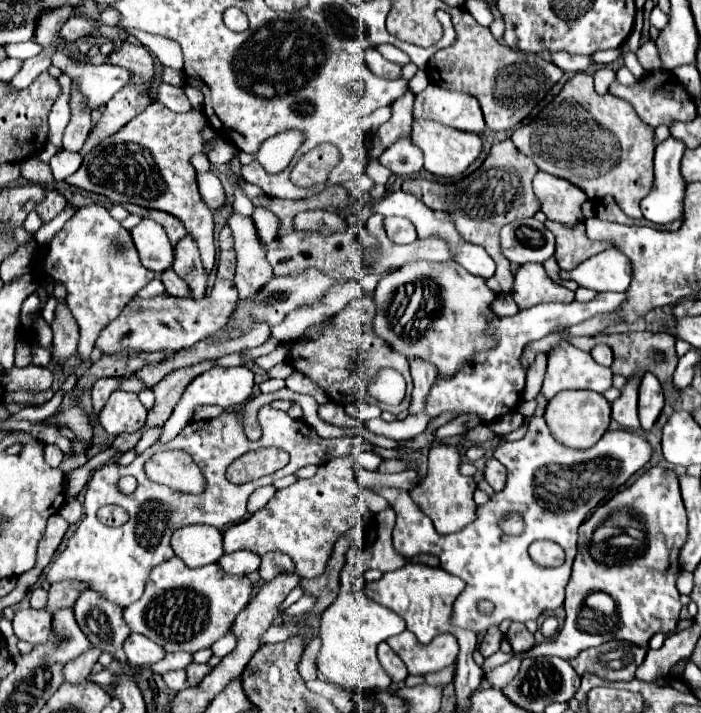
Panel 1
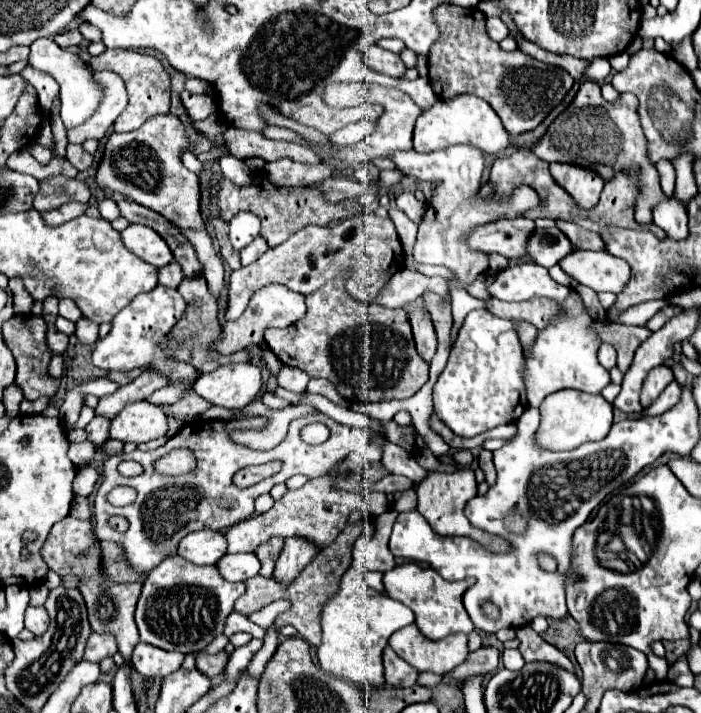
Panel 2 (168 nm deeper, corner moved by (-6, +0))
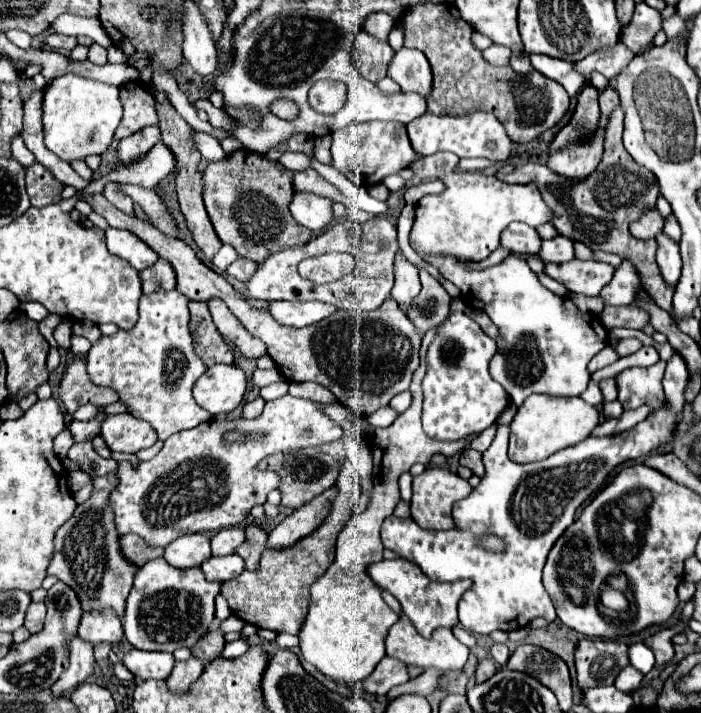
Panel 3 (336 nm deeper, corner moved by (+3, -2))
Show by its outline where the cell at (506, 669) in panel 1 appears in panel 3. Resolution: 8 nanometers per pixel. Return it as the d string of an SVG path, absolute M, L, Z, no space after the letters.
M493 644L491 646L491 656L493 656L493 660L497 664L505 666L507 660L509 660L509 648L507 648L507 644Z

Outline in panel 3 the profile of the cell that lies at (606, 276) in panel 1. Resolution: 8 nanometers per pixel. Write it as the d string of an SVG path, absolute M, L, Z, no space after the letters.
M571 260L565 264L545 264L545 274L561 282L569 292L583 296L597 296L605 284L613 278L615 268L593 260Z

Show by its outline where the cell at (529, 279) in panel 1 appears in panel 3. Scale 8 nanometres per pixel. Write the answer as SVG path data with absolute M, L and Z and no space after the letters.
M509 254L501 264L485 270L471 270L465 260L455 256L427 256L423 260L461 290L463 302L469 300L481 308L499 328L497 352L489 362L489 372L517 406L533 392L549 396L579 396L585 392L591 380L587 364L607 346L609 332L593 314L579 312L569 298L547 290L523 256Z

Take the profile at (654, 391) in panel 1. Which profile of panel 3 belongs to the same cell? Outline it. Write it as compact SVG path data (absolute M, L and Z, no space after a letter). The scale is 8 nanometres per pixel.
M659 360L649 368L627 368L621 374L617 374L615 380L623 410L639 408L647 403L651 404L653 410L659 410L665 404L665 394L661 386L663 372L665 362Z

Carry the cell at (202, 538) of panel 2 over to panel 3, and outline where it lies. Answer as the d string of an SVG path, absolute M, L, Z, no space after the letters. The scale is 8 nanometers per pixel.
M185 534L167 544L163 558L175 568L201 566L211 556L209 538L205 534Z

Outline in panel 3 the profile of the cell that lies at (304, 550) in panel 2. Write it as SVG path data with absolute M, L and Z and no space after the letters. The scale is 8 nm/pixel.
M329 488L329 490L321 492L319 496L315 496L311 502L297 508L291 516L287 516L281 524L277 524L269 532L267 546L285 548L289 544L295 544L303 536L309 536L313 530L317 530L317 526L321 526L321 522L327 518L335 494L337 494L337 490Z

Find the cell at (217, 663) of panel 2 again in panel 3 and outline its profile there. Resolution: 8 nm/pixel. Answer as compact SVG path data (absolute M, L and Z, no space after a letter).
M209 630L201 640L197 640L197 644L191 648L191 652L193 652L193 656L211 662L217 656L221 656L223 646L225 646L223 632L221 630Z

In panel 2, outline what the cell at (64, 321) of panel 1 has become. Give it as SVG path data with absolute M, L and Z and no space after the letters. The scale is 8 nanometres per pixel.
M80 318L76 322L76 338L80 344L86 344L86 346L94 344L98 340L98 326L86 318Z

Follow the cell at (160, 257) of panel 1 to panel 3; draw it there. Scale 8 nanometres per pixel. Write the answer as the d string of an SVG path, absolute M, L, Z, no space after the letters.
M107 228L105 240L107 240L107 250L113 256L127 260L135 270L145 270L153 266L159 258L143 240L137 240L137 236L133 236L129 230Z

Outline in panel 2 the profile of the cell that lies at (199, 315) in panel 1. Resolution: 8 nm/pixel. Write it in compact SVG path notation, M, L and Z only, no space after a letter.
M362 212L354 218L340 220L332 226L304 226L296 234L292 234L286 242L276 248L264 252L256 262L234 270L228 282L228 308L226 308L226 322L238 318L248 300L252 298L254 290L278 282L288 286L294 292L310 294L322 288L326 282L338 278L342 272L350 272L346 282L346 292L362 302L364 306L374 304L376 294L380 288L398 272L404 264L402 244L398 240L396 228L392 220L382 220L372 212Z

